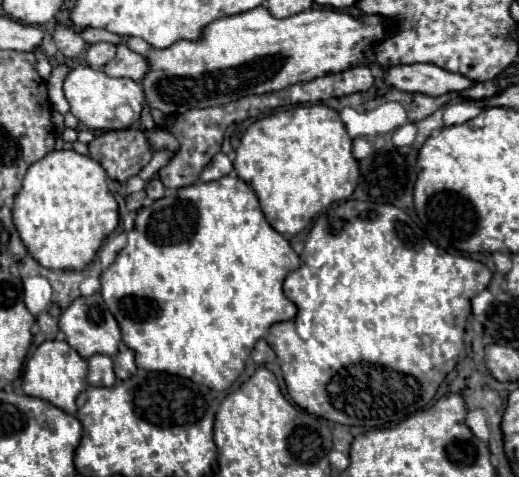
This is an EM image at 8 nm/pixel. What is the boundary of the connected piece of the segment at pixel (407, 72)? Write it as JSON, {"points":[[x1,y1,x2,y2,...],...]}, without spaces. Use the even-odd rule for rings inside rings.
{"points":[[435,64,395,66,389,68,385,74,387,84,411,94,425,96,443,96,447,92,461,92,475,84,473,80,465,80,465,76,457,72,445,72]]}

